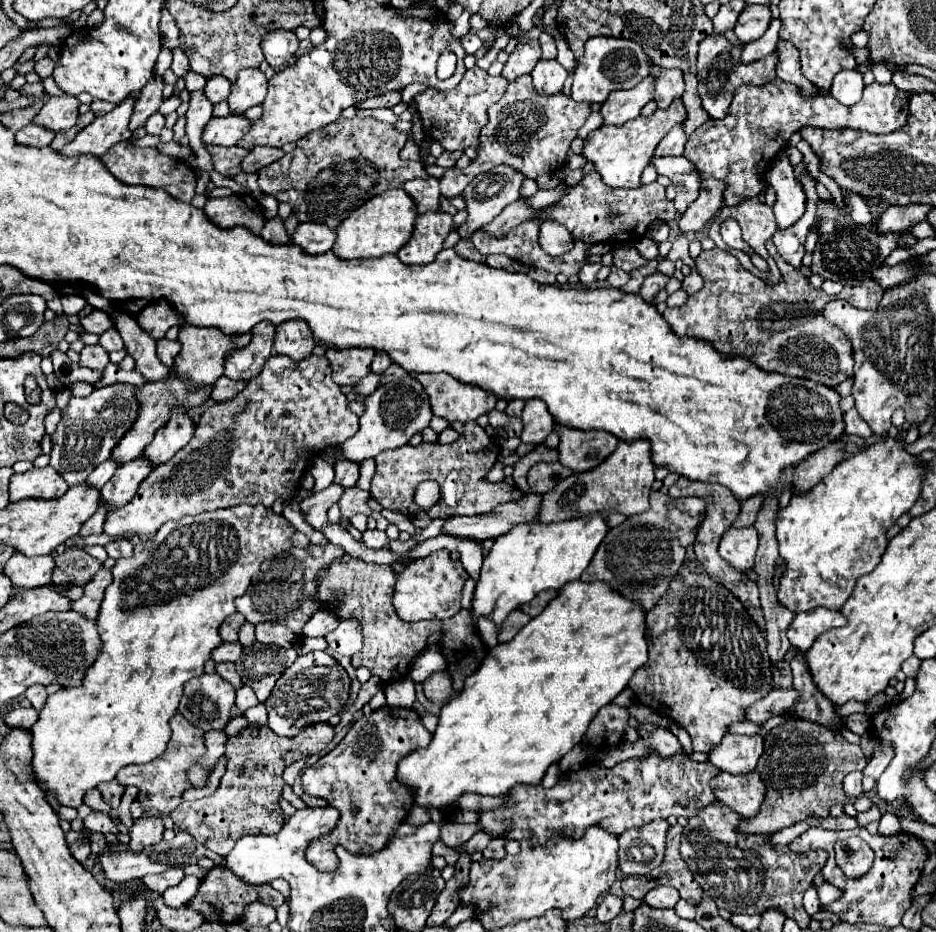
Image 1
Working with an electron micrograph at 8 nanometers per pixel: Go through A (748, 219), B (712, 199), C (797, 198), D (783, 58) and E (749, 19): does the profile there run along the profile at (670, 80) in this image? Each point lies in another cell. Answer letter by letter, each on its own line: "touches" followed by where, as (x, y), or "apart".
A: apart
B: apart
C: apart
D: apart
E: apart

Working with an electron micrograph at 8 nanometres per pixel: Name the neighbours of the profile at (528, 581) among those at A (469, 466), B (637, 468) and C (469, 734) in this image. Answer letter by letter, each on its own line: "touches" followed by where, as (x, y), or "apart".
A: apart
B: touches (568, 519)
C: touches (568, 583)

